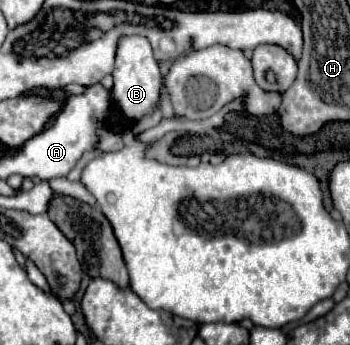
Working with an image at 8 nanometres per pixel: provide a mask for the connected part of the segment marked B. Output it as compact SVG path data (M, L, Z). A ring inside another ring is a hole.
M125 36L119 40L117 46L117 60L115 60L115 70L113 70L113 100L115 106L121 110L125 118L129 118L133 124L145 116L149 116L159 102L159 92L161 92L161 72L159 64L153 58L151 44L143 36Z

